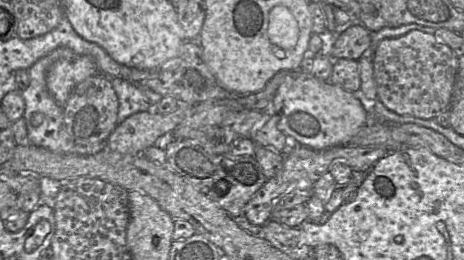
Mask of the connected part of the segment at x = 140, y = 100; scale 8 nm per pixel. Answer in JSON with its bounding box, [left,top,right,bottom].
[109,77,150,125]

